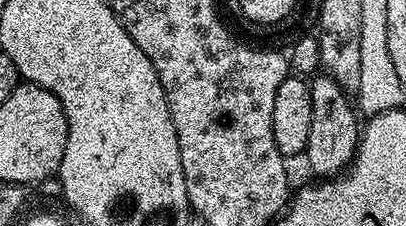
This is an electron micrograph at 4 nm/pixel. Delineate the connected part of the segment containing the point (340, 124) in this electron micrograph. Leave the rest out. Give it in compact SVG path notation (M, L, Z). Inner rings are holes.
M319 74L310 81L311 127L304 157L319 178L335 178L348 168L356 156L361 124L350 95L329 75Z

